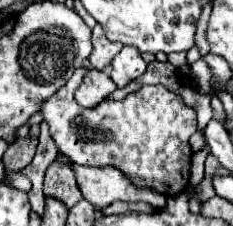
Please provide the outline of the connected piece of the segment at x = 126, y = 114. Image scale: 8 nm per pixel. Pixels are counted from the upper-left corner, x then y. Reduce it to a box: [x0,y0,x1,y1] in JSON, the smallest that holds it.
[42,66,198,196]

